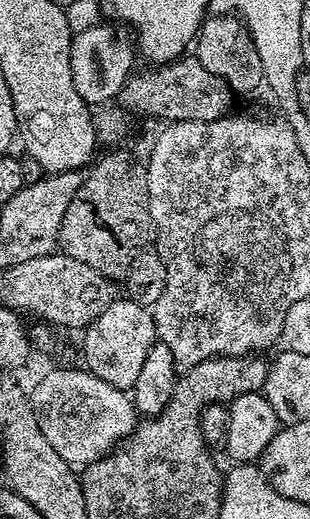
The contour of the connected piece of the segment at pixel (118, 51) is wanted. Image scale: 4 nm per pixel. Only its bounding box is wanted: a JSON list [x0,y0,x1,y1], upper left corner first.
[70,23,134,107]

